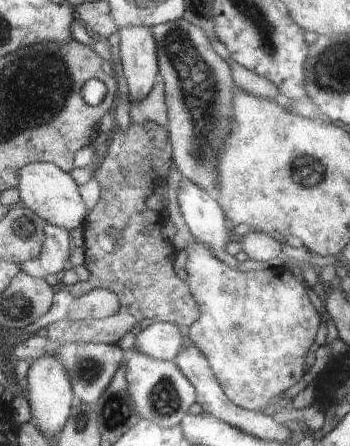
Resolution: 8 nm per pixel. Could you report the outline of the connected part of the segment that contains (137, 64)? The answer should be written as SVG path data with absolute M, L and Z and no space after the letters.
M121 26L119 55L127 81L129 100L142 102L159 76L156 43L149 26Z

